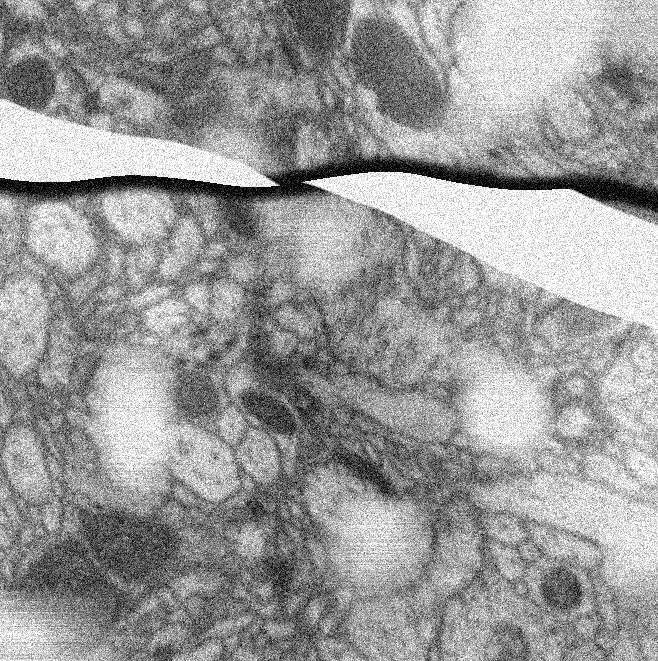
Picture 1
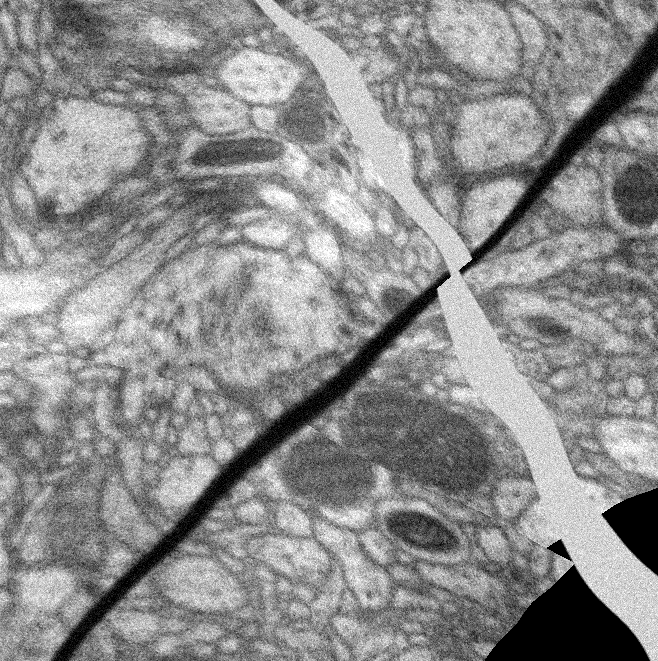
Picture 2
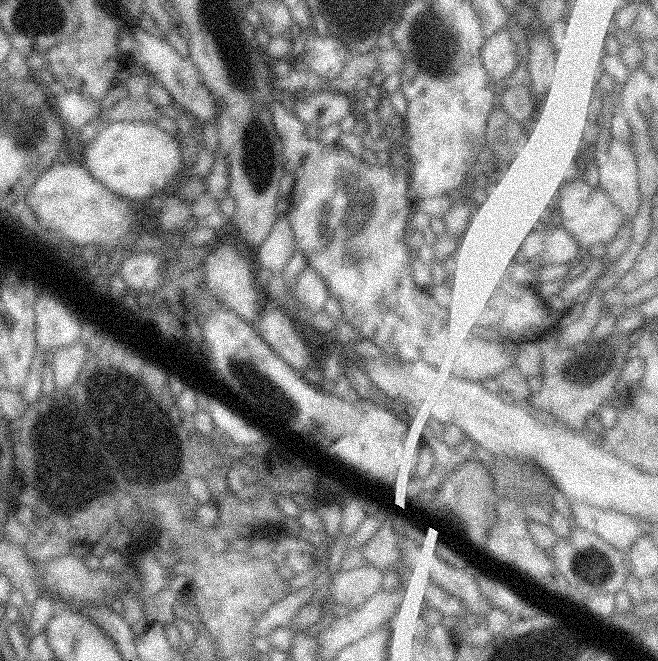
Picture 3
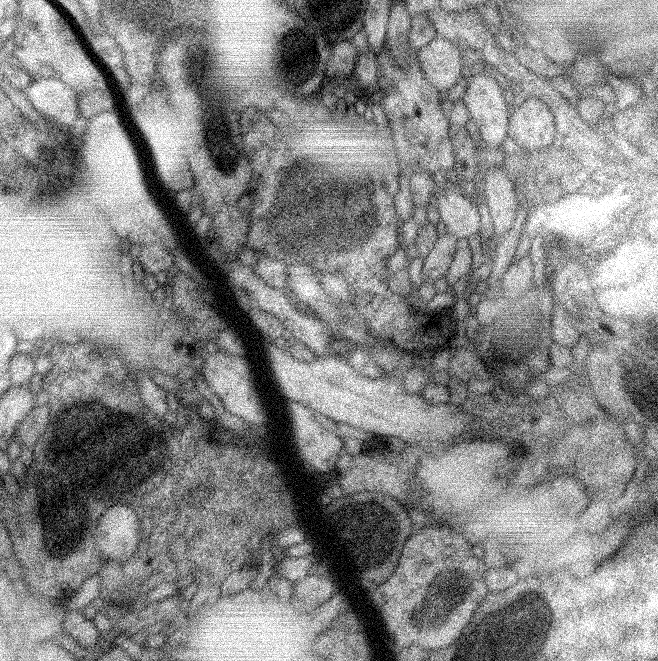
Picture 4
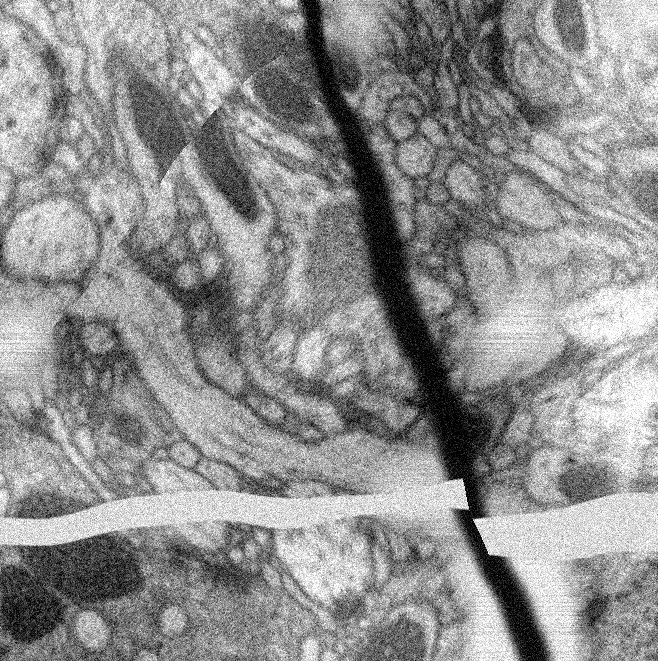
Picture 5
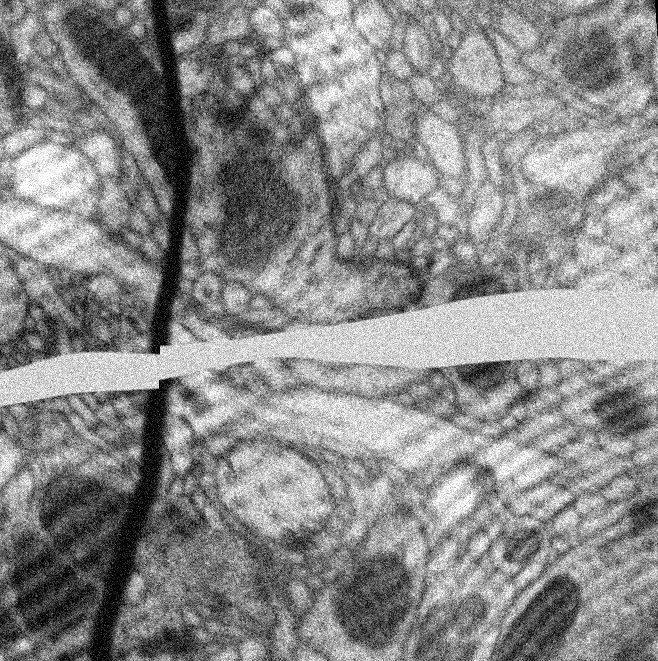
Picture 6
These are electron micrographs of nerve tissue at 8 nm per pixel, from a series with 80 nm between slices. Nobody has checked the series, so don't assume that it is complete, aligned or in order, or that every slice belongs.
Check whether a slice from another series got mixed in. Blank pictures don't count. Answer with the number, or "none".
none

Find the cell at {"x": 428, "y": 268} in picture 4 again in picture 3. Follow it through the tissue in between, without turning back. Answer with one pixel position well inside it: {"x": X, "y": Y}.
{"x": 554, "y": 247}

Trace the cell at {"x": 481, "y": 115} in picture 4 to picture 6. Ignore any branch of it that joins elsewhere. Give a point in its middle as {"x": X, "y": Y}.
{"x": 418, "y": 51}

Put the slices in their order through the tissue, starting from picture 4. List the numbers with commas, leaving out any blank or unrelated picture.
4, 5, 6, 3, 2, 1

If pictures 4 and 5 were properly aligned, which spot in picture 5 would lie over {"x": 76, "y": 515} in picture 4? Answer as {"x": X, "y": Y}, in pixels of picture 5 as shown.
{"x": 45, "y": 605}

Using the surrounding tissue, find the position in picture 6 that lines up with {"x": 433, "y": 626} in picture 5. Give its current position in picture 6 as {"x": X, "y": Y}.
{"x": 418, "y": 555}

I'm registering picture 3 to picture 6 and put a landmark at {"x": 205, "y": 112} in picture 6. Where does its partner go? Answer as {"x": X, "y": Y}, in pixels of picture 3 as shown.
{"x": 330, "y": 136}

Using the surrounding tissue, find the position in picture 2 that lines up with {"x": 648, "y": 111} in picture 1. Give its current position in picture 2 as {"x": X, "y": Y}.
{"x": 137, "y": 652}

